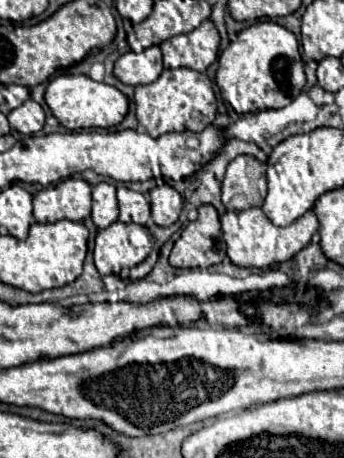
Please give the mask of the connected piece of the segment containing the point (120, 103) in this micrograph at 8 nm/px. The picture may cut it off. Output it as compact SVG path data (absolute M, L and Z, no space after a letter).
M63 74L53 78L45 90L45 102L51 108L53 116L69 130L111 128L117 126L129 110L129 100L123 92L109 84L95 82L83 74Z

